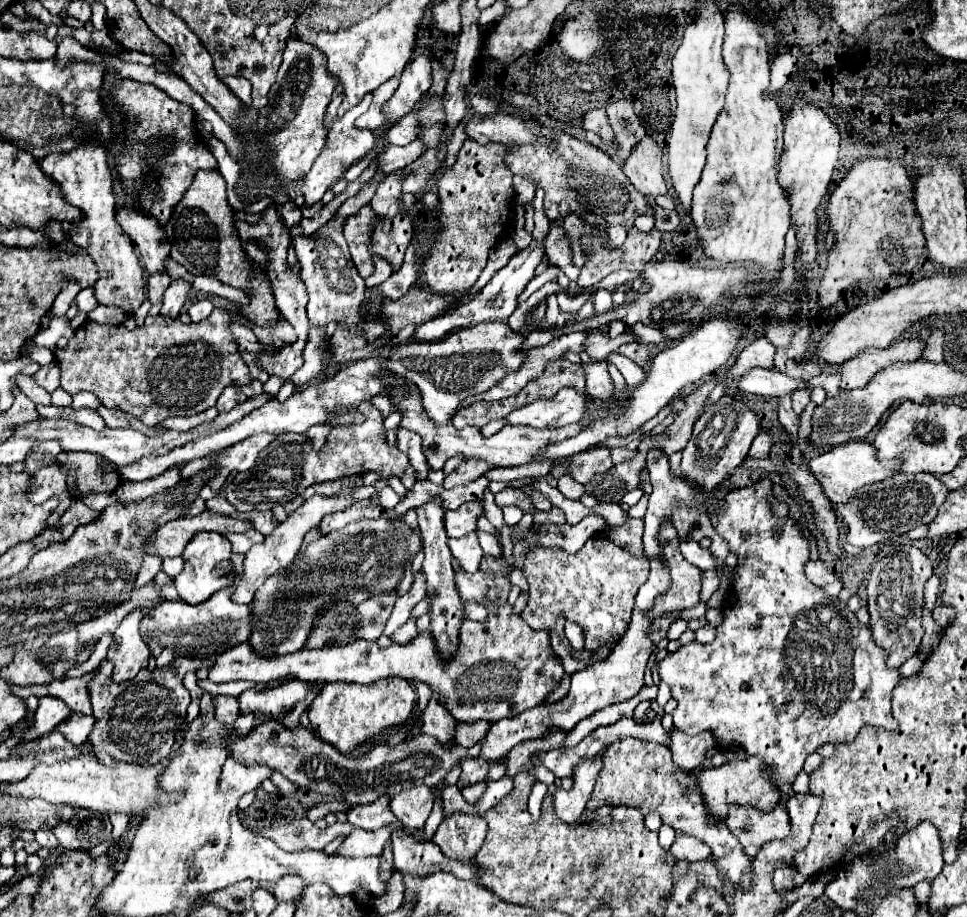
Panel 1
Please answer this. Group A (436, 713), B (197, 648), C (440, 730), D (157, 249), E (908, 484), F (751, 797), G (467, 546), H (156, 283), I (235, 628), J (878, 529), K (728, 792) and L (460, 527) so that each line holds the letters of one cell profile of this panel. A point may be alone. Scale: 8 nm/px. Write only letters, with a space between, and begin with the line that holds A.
A C
B I
D
E J
F K
G
H
L

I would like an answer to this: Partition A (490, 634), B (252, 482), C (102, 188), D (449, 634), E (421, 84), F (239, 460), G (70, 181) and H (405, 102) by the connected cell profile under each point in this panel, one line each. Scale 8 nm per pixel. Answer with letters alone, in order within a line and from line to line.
A
B
C G
D
E H
F

